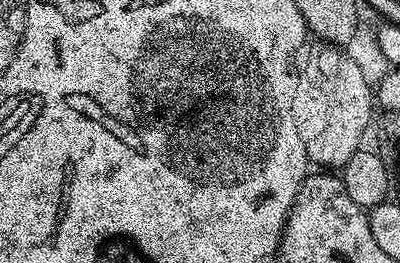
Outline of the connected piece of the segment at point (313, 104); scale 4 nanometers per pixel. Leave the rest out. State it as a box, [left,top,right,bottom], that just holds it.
[295,44,375,168]

